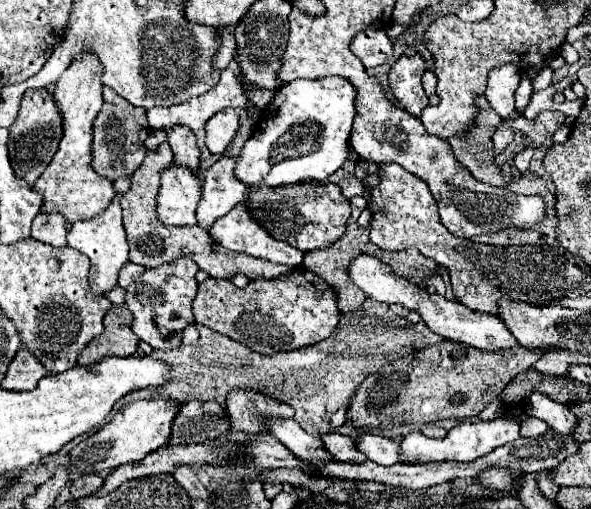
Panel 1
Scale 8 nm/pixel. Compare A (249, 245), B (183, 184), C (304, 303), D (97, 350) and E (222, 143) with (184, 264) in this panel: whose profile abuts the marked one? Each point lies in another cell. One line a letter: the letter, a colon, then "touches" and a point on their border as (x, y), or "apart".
A: apart
B: apart
C: touches (192, 301)
D: touches (131, 322)
E: apart

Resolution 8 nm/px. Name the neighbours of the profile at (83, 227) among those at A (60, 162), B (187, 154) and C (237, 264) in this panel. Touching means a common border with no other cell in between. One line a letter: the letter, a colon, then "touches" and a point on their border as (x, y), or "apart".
A: touches (97, 214)
B: apart
C: touches (124, 228)

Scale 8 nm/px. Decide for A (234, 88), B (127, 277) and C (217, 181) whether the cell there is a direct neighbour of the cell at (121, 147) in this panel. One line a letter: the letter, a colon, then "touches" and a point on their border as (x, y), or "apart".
A: touches (148, 121)
B: apart
C: apart

